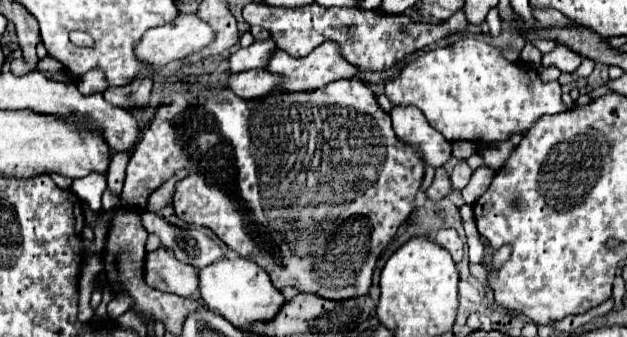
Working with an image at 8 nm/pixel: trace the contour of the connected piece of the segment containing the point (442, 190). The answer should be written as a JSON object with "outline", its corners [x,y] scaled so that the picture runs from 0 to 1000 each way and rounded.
{"outline":[[[697,499],[694,510],[694,534],[691,534],[691,564],[681,564],[684,588],[687,593],[707,593],[710,582],[719,576],[719,534],[716,534],[716,516],[710,510],[710,499]]]}

